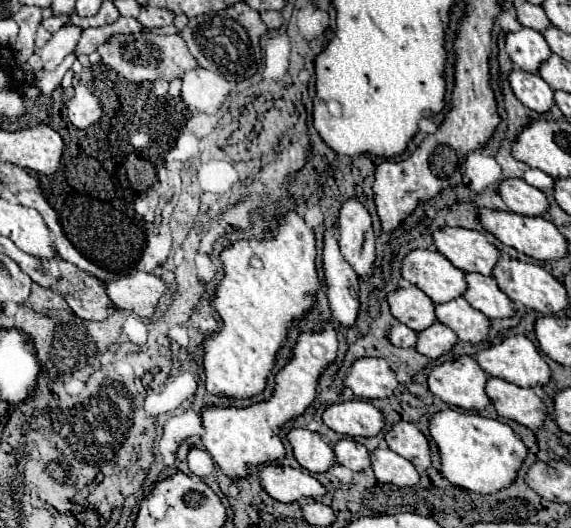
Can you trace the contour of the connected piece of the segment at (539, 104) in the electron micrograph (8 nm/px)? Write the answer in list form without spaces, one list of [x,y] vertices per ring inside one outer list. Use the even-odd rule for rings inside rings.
[[[511,70],[509,84],[517,100],[537,114],[547,112],[555,104],[553,90],[539,74],[531,74],[525,70]]]

